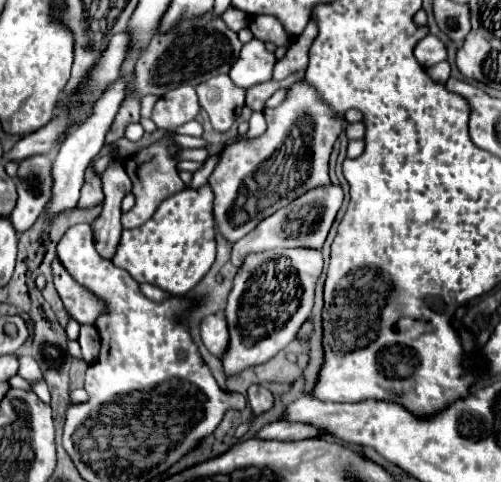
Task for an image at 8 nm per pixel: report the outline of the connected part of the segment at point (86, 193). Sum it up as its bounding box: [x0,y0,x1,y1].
[79,164,103,208]

